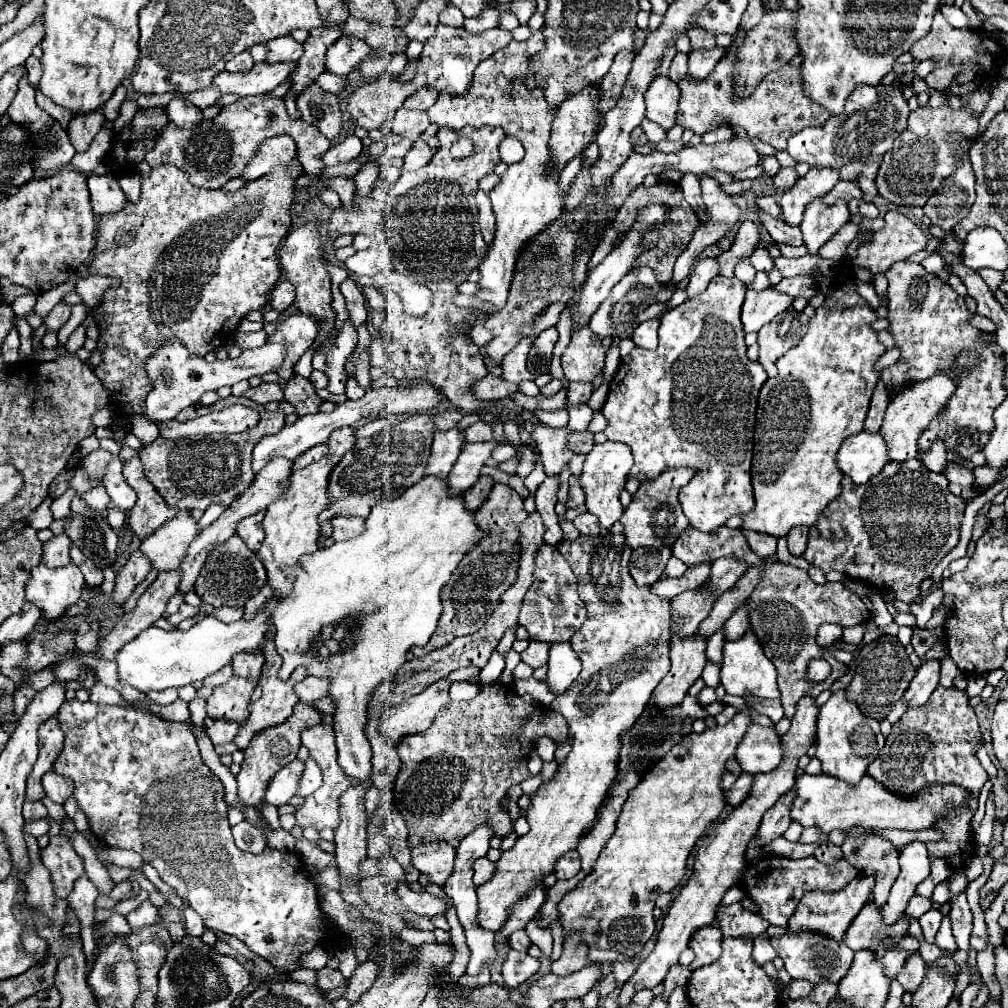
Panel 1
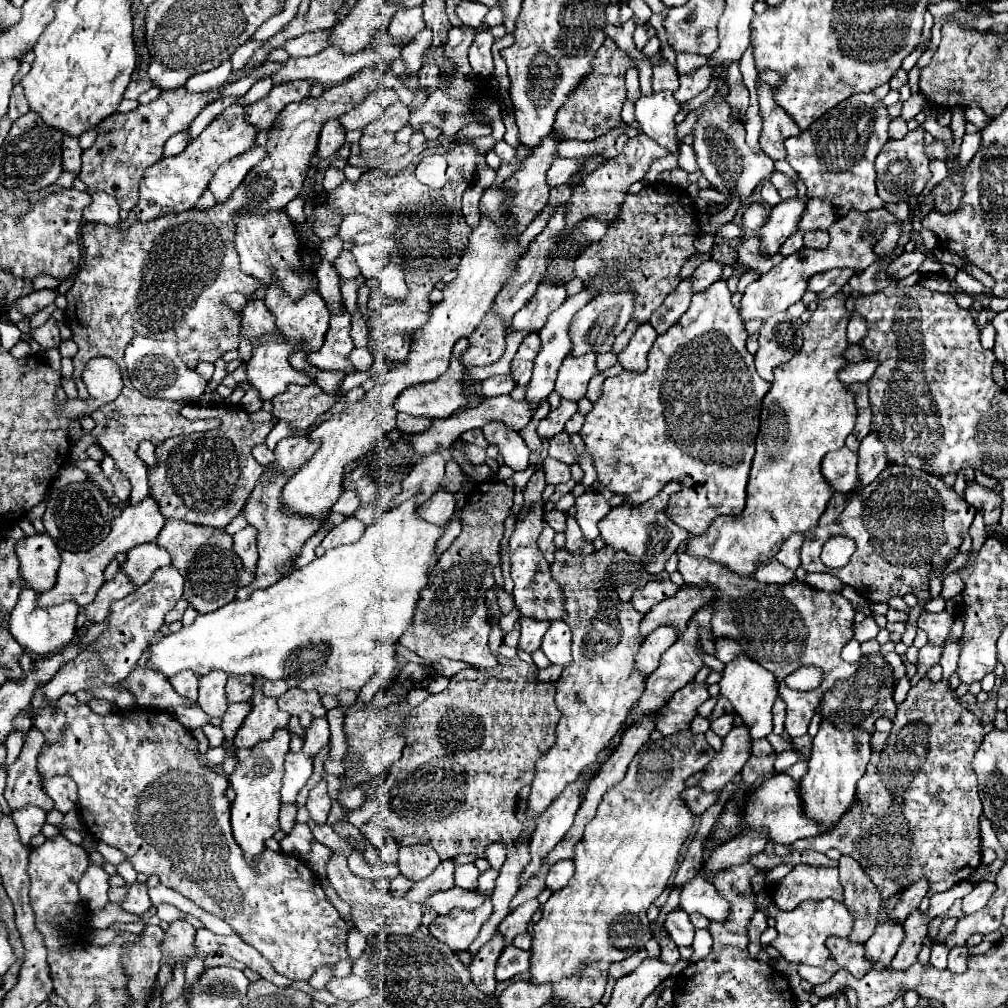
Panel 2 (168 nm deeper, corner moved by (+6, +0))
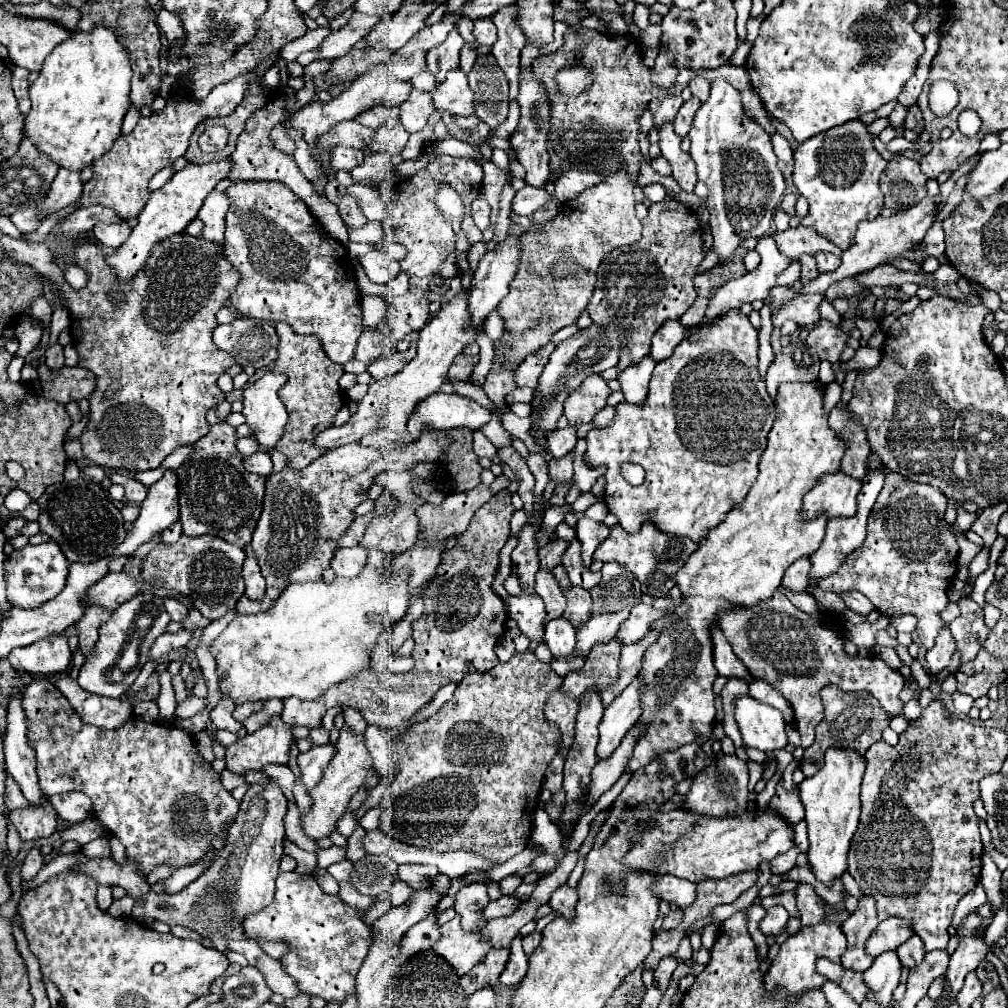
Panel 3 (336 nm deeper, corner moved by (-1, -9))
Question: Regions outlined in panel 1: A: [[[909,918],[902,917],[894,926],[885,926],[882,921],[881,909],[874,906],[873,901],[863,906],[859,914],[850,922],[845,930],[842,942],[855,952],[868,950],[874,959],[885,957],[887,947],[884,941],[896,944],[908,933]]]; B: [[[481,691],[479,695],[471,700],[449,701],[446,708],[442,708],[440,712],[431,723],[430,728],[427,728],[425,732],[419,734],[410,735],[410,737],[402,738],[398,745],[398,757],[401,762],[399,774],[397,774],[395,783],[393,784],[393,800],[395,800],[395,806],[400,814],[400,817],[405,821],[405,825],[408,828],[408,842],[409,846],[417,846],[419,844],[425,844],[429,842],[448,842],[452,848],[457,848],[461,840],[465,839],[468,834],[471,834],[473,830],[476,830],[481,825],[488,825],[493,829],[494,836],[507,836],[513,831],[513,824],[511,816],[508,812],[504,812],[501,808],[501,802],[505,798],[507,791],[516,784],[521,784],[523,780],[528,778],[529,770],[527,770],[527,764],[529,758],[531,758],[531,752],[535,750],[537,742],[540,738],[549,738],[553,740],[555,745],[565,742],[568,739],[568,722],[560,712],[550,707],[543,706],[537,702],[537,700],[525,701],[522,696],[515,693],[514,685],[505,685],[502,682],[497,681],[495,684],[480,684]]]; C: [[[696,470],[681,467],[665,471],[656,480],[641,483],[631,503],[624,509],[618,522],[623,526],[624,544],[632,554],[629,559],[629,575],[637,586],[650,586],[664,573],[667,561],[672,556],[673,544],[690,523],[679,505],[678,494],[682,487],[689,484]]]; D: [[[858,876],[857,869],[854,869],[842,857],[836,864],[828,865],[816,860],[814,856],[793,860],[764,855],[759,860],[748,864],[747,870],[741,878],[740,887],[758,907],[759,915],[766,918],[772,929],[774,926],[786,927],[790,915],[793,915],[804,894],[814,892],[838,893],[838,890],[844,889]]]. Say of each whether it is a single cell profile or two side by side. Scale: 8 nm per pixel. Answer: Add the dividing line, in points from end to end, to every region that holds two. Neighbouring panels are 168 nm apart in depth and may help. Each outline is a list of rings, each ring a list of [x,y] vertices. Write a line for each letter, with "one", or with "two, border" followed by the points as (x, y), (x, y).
A: one
B: one
C: two, border (669, 549), (665, 546), (659, 548), (644, 548), (641, 546), (631, 550)
D: one

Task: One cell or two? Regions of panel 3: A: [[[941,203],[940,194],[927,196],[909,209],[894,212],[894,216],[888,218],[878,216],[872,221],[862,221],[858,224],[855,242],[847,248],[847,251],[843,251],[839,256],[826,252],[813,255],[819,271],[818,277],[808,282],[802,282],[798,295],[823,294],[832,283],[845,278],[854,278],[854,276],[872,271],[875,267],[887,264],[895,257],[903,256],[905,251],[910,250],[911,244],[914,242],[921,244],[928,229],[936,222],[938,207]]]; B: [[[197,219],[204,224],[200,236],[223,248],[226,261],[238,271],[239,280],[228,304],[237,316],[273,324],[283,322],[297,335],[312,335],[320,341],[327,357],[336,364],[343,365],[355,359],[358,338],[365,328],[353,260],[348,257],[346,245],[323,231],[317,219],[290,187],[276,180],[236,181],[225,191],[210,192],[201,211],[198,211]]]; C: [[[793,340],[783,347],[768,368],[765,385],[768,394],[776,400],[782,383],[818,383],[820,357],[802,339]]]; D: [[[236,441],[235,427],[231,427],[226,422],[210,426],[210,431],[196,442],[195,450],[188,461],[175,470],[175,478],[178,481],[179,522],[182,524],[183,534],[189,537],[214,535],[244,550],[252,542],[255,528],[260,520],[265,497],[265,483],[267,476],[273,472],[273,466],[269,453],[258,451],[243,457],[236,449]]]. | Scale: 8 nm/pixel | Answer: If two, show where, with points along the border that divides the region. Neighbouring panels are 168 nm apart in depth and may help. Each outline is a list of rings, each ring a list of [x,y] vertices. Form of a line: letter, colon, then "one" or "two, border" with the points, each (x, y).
A: two, border (839, 255), (840, 264), (834, 270), (823, 271), (819, 274)
B: two, border (227, 190), (228, 206), (224, 218), (223, 247)
C: one
D: two, border (243, 457), (240, 461), (248, 471), (266, 476)

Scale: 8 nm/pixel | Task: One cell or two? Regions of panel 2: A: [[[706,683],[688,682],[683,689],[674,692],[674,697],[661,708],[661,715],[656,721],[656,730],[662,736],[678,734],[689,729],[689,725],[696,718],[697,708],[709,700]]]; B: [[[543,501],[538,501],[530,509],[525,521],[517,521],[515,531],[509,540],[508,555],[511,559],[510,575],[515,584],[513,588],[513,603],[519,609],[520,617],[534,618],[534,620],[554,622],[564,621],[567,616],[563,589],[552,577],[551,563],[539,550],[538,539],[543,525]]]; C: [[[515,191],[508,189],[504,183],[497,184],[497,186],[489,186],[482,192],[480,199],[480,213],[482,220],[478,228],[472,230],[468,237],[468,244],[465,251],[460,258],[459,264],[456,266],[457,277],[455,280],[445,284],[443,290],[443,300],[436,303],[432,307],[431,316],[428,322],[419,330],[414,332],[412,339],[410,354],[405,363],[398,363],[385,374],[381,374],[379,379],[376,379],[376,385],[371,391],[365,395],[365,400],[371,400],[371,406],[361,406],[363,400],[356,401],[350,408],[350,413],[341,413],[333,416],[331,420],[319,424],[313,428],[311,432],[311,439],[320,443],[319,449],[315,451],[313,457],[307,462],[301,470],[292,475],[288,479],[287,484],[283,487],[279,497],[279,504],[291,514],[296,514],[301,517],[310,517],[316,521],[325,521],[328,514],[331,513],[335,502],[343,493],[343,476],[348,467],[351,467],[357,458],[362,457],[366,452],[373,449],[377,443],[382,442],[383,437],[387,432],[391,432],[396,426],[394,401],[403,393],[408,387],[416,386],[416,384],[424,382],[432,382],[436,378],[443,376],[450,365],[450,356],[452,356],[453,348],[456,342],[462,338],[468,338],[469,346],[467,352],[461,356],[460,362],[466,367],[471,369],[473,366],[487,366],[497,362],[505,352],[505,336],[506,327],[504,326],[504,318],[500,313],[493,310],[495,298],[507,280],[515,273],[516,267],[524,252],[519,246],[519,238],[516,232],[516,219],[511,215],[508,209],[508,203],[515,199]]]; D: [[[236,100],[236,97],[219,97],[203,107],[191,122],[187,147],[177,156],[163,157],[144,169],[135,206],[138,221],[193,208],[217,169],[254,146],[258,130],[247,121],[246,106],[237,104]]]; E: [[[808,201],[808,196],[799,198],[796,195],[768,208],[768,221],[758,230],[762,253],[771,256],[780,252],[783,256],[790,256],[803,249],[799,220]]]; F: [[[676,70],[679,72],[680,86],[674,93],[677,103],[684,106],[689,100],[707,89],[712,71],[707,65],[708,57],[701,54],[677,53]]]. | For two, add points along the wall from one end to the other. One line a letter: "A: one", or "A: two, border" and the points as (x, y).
A: one
B: one
C: two, border (492, 310), (481, 319), (468, 339)
D: two, border (235, 103), (228, 105), (190, 141)
E: two, border (799, 230), (794, 231), (779, 246), (780, 251)
F: two, border (706, 65), (701, 65), (693, 71), (679, 75)

